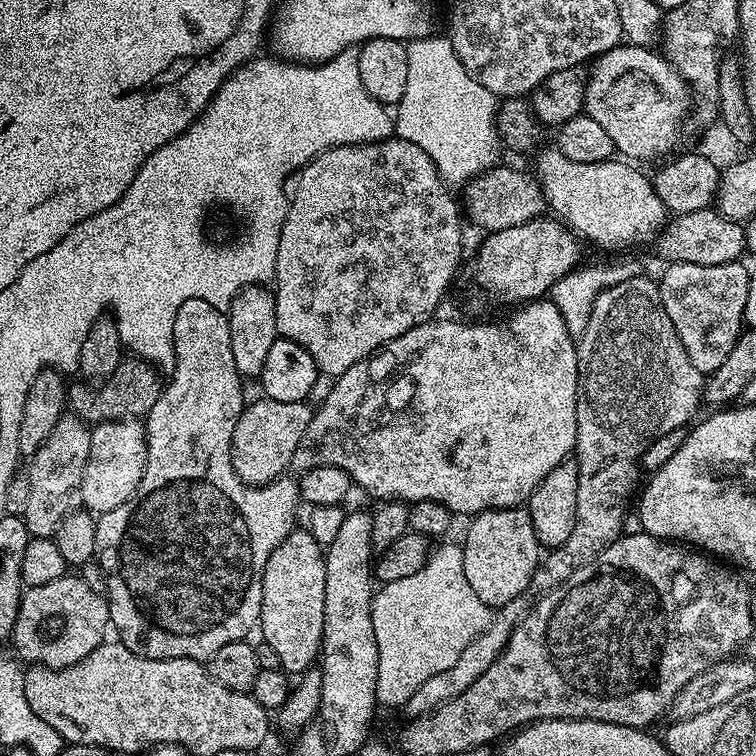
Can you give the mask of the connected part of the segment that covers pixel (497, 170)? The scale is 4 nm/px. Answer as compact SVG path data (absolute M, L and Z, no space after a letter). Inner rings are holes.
M497 164L486 172L474 176L465 185L464 191L466 191L464 210L467 219L469 216L471 222L482 228L485 233L528 224L531 220L539 219L546 210L544 194L537 179L531 173L528 175L503 164Z

